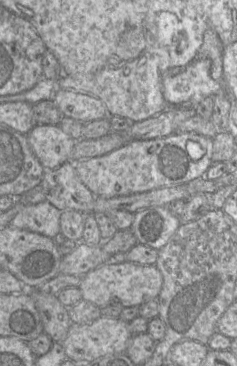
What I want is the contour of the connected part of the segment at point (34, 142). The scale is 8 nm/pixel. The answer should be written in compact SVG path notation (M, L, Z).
M35 125L26 136L31 150L46 170L68 161L77 142L59 125Z

